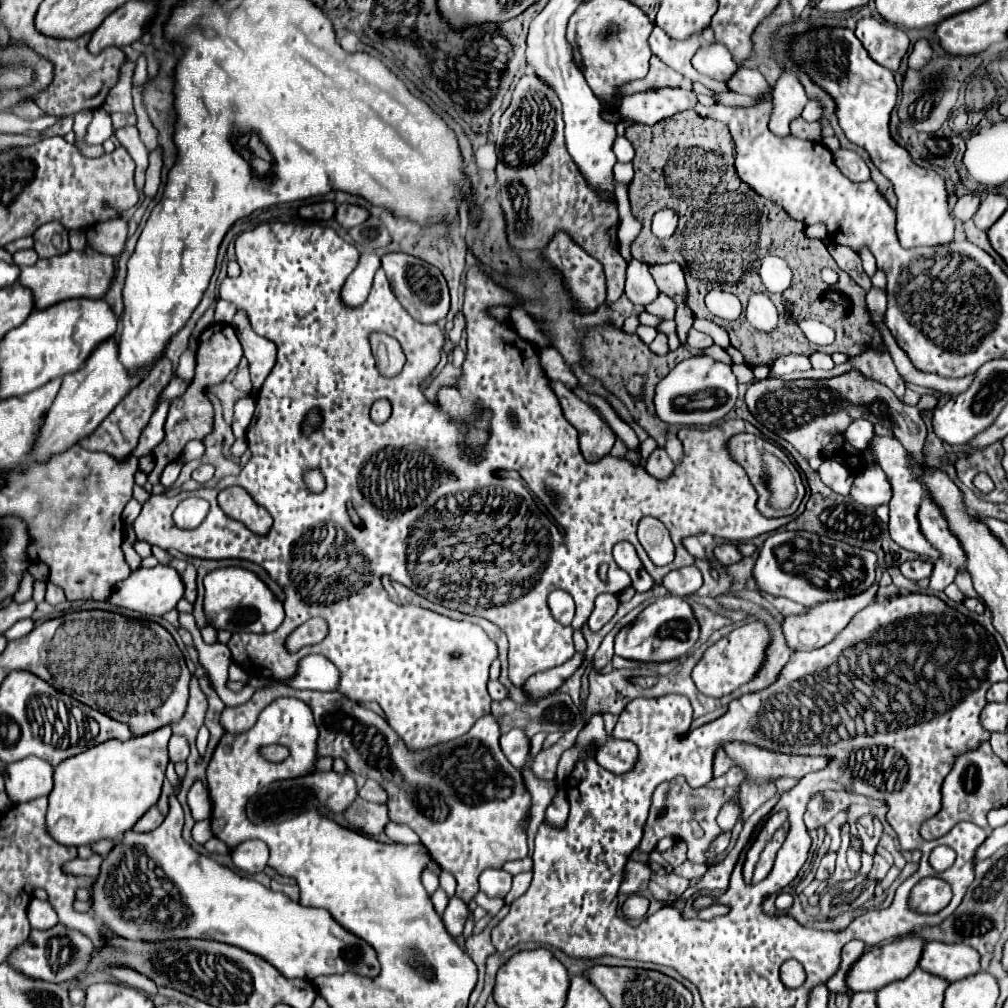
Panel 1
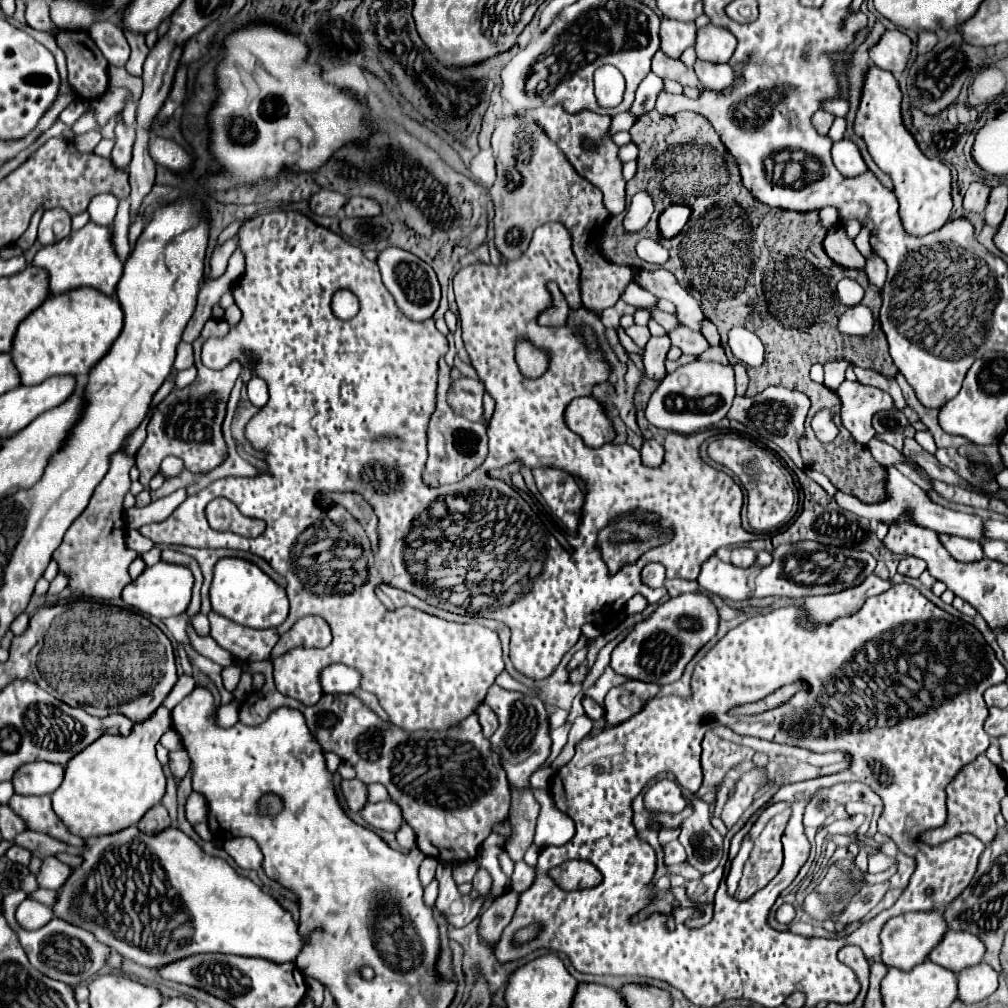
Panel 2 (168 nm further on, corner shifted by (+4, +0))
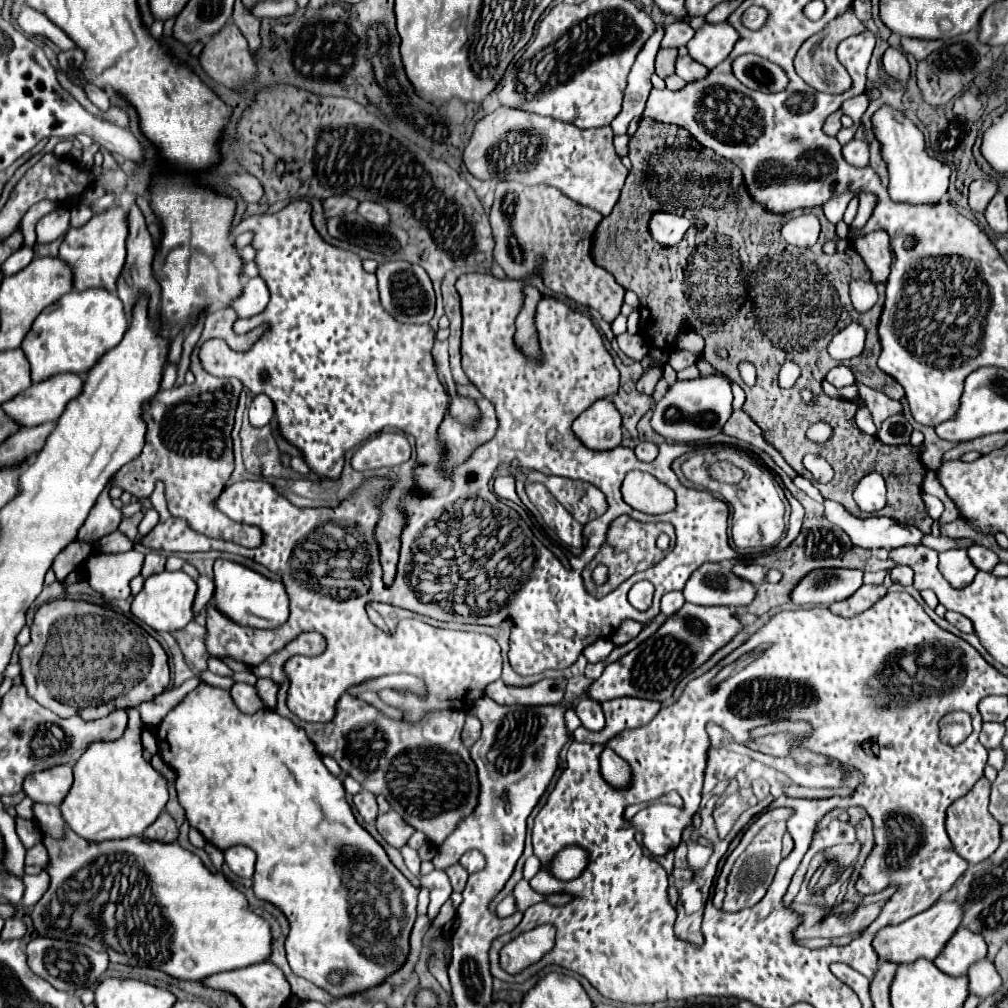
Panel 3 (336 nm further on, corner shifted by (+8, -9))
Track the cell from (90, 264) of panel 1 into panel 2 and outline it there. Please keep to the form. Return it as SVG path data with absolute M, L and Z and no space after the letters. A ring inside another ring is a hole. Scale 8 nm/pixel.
M89 222L81 230L71 230L65 240L59 240L57 244L43 246L35 260L35 266L41 266L49 272L49 282L51 282L51 296L69 292L79 286L93 286L109 296L117 292L117 282L123 276L123 262L119 254L115 252L113 246L113 234L111 226L99 226L95 222Z

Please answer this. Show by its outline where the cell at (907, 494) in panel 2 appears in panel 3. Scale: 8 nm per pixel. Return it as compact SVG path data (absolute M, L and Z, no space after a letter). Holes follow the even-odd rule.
M825 501L825 517L849 533L851 541L861 547L895 549L903 545L919 545L923 533L913 525L901 525L891 517L855 517L843 505Z

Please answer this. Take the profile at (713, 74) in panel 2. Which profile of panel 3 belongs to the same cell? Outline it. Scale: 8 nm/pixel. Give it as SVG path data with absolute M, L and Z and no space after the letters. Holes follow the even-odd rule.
M677 57L677 65L675 65L675 73L685 79L687 83L697 81L697 79L705 79L709 75L709 69L705 69L705 65L697 63L695 59L687 57Z

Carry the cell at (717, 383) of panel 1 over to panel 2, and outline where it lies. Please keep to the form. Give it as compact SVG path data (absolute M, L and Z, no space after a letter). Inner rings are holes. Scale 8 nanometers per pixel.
M693 360L677 368L673 374L667 374L659 388L653 392L645 416L647 420L657 426L679 434L695 434L707 428L713 428L721 422L735 398L735 376L731 364L717 364L717 362L699 362Z

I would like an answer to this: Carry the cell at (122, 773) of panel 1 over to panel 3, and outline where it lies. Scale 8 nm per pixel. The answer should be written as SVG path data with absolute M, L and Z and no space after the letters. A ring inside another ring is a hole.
M127 709L127 713L129 725L121 739L97 741L73 765L73 785L59 805L69 829L93 843L143 835L143 831L159 817L169 799L167 781L143 757L141 733L143 729L153 727L143 723L137 709Z

